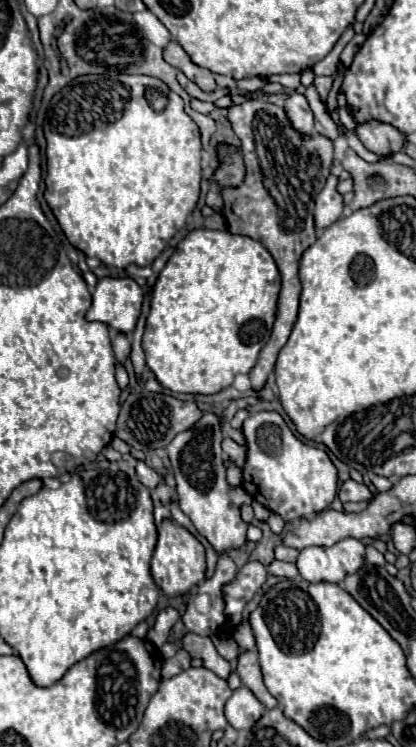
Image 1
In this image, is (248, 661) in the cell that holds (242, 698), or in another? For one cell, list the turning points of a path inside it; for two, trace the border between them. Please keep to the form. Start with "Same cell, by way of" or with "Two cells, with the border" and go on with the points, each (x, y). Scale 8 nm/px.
Two cells, with the border (242, 685), (251, 690), (266, 709)

